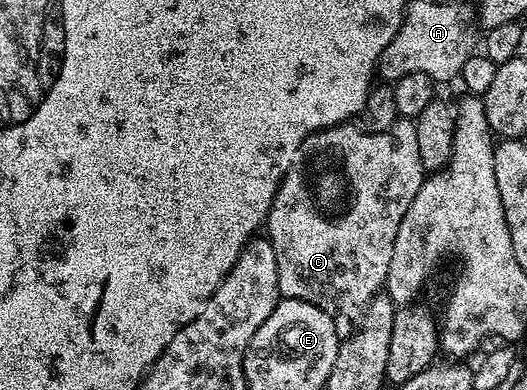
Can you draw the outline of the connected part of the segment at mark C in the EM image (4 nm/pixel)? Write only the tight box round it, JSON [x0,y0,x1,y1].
[264,118,424,338]

